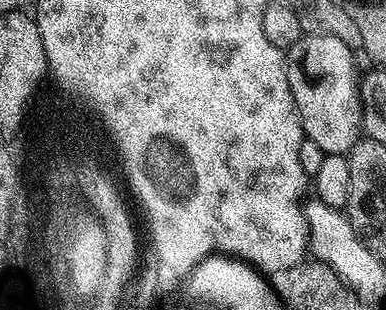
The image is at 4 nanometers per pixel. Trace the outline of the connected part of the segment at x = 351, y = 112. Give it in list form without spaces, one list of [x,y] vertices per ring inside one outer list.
[[[303,35],[292,48],[285,50],[288,87],[298,108],[305,140],[316,143],[316,147],[325,153],[349,154],[350,148],[360,139],[362,114],[356,92],[360,84],[360,73],[350,53],[351,46],[345,45],[340,39],[332,39],[332,35]]]

